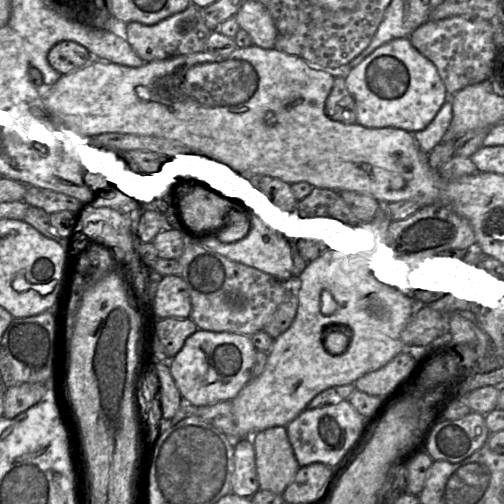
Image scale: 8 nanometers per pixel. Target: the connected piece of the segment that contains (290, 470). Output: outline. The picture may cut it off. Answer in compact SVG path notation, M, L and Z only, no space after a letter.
M276 426L252 435L260 490L283 494L300 466L286 427Z

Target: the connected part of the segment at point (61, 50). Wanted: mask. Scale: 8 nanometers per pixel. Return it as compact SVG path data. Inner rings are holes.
M62 41L50 49L47 60L60 75L66 75L92 62L93 56L77 43Z

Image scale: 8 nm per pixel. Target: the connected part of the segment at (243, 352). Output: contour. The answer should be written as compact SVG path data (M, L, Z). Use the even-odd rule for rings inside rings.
M197 330L170 360L170 371L182 398L194 406L232 400L252 379L256 348L250 336L221 331Z

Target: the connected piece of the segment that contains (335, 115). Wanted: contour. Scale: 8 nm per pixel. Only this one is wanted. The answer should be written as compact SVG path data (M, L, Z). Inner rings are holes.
M335 76L333 87L325 101L324 112L328 118L343 124L356 122L356 105L348 92L343 76Z

